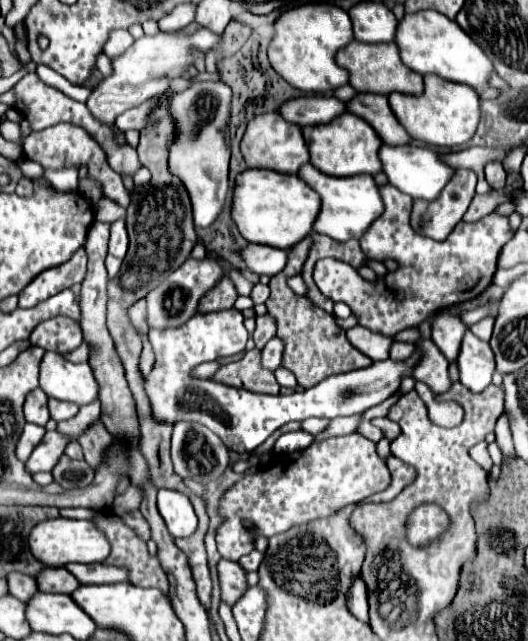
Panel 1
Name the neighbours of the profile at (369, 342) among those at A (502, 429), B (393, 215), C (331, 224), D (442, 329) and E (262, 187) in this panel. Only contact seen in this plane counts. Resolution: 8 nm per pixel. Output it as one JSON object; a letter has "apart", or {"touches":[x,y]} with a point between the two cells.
{"A":"apart","B":{"touches":[374,330]},"C":"apart","D":"apart","E":"apart"}

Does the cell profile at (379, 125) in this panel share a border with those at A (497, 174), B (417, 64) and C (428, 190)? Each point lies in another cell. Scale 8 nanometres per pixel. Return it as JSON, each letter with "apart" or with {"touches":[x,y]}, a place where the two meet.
{"A":"apart","B":"apart","C":{"touches":[396,144]}}

